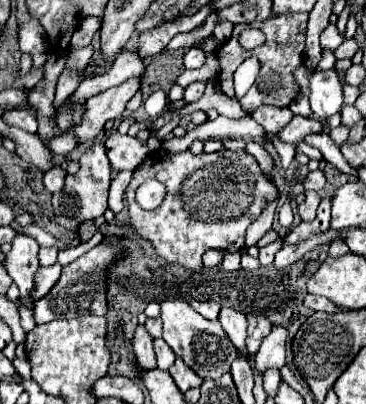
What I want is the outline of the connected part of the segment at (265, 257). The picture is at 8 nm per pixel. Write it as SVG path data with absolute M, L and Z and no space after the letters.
M276 240L276 242L272 242L272 244L264 246L264 248L260 248L260 256L258 256L260 264L262 264L262 266L270 266L270 264L274 262L274 254L276 254L280 248L282 248L282 242L280 242L280 240Z

